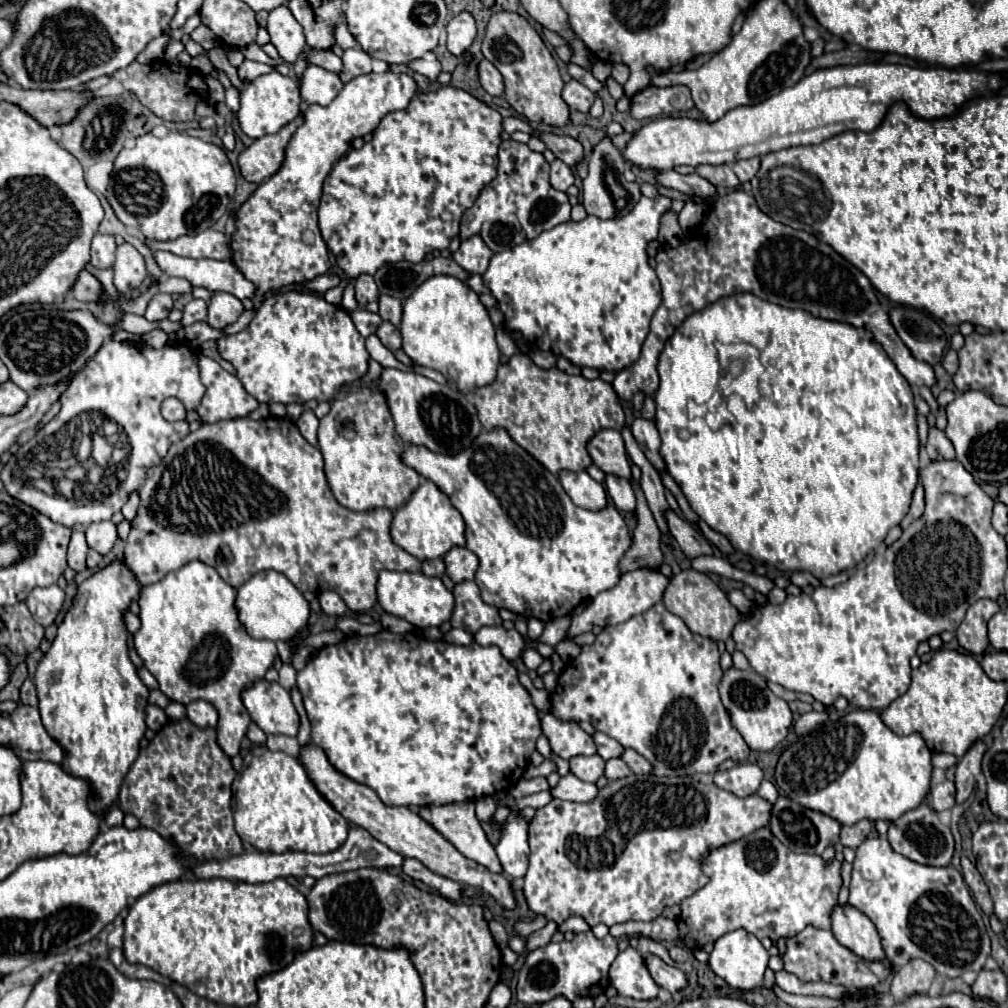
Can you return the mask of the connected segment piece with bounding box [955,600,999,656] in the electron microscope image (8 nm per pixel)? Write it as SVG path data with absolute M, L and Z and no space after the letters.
M977 600L969 610L961 626L957 628L957 640L963 652L981 656L987 646L987 622L993 614L999 612L999 604L995 600Z

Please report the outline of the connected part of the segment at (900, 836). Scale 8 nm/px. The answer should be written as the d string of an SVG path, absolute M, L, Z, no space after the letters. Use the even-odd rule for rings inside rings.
M923 802L919 808L903 814L901 818L893 820L889 824L889 832L887 832L889 844L891 848L913 860L919 864L927 864L927 866L949 866L951 864L951 856L953 856L953 836L951 830L937 818L937 814L927 808L927 802Z

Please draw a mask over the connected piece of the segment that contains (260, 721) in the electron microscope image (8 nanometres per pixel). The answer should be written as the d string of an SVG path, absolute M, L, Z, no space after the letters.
M257 680L245 692L241 692L241 700L251 720L265 734L297 736L299 716L289 692L279 682Z

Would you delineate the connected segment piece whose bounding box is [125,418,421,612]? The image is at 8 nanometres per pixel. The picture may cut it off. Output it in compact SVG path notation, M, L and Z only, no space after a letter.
M239 418L239 420L219 420L213 424L201 424L201 428L197 432L187 434L177 444L171 444L167 456L157 466L153 466L153 470L149 472L145 484L139 490L139 496L141 496L141 504L139 504L135 520L131 522L131 532L129 532L129 538L125 542L125 564L129 566L129 570L133 572L133 576L137 578L137 582L141 586L155 584L171 570L177 570L177 568L185 566L187 562L199 560L199 562L215 568L219 572L219 576L235 588L239 588L241 582L249 580L249 576L253 576L261 570L275 570L275 572L285 574L289 580L293 580L293 584L297 584L297 588L301 588L301 592L319 594L323 590L333 590L345 600L345 604L353 612L367 612L377 602L375 584L377 584L377 574L381 570L399 570L399 572L401 570L407 570L407 572L421 570L421 562L417 558L413 558L403 548L393 544L393 540L389 536L389 524L393 520L393 514L389 508L373 508L373 510L365 510L365 512L353 512L335 500L335 496L327 484L325 472L323 472L323 456L321 456L319 448L311 446L289 418L265 418L259 422L251 420L251 418Z

